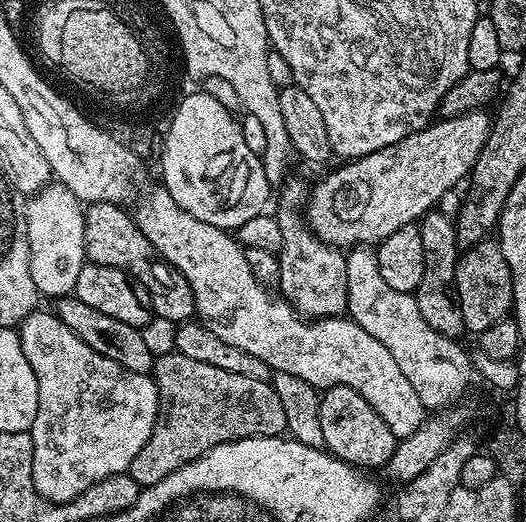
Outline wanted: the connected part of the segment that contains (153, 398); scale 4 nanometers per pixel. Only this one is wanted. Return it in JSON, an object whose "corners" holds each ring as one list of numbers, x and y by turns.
{"corners":[[44,308,32,310,21,321,19,333,23,356,27,356,39,384,39,408,35,408,35,424,27,432,33,437,33,483,49,502,70,502,87,488,128,471,157,423,157,384,150,375,127,372,123,364,99,356,95,348,87,348,67,324,57,319,56,313,48,314]]}

